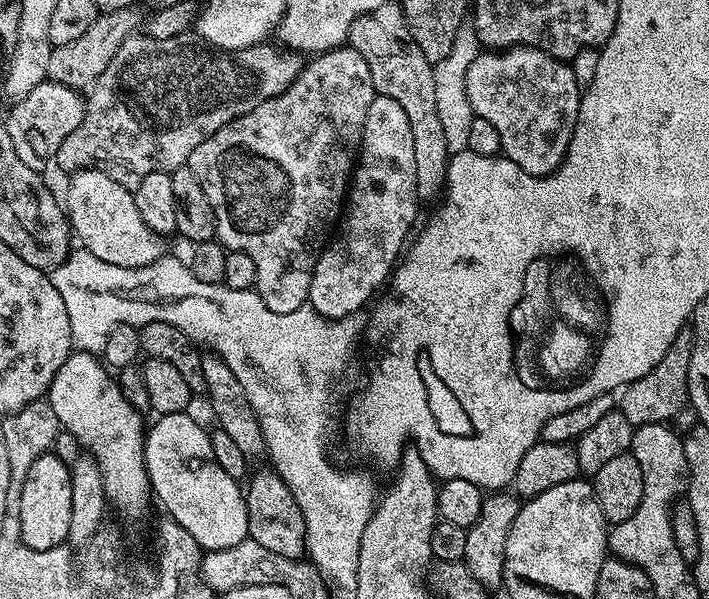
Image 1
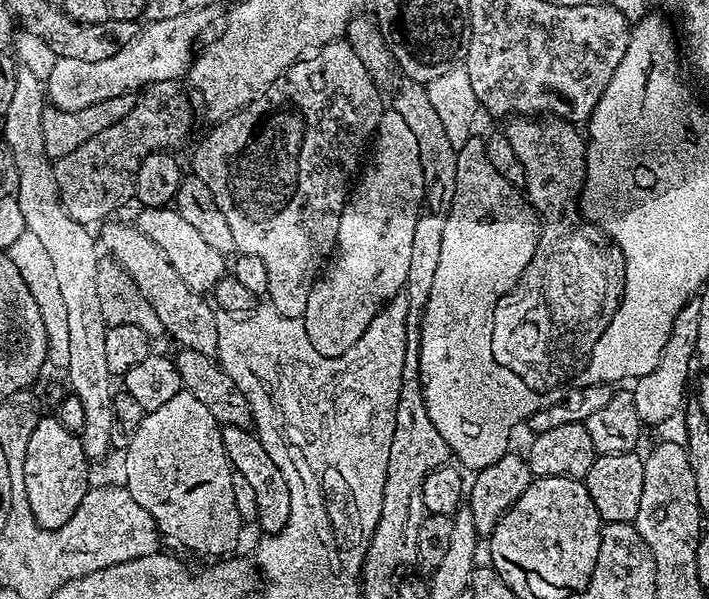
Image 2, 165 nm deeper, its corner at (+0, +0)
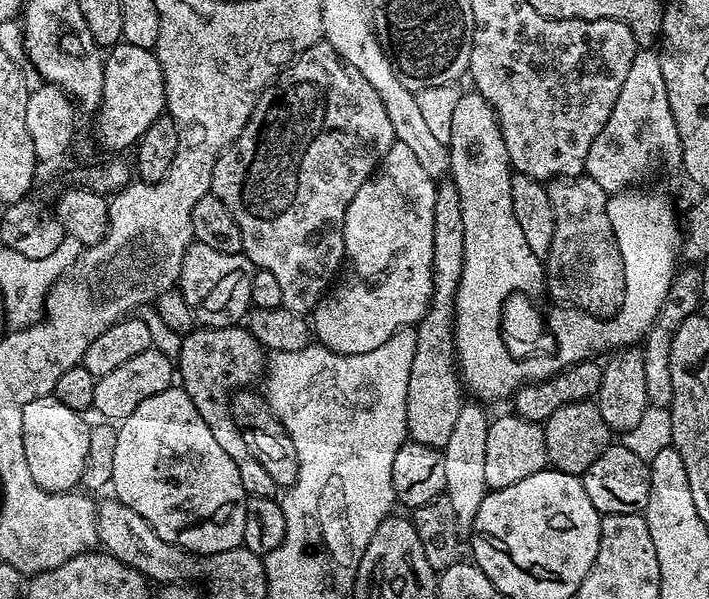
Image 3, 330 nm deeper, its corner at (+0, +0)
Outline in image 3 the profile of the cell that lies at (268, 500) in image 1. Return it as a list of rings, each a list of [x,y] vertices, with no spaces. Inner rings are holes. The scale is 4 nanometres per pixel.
[[[244,326],[231,328],[197,327],[187,333],[180,344],[180,360],[178,356],[178,384],[184,393],[194,402],[198,414],[202,414],[202,422],[210,426],[210,434],[222,446],[222,451],[234,458],[234,466],[238,466],[238,478],[242,478],[242,486],[249,496],[275,497],[278,486],[270,474],[266,474],[264,463],[259,456],[246,446],[246,438],[242,438],[240,428],[232,417],[232,393],[247,388],[266,372],[266,349],[256,341]]]

